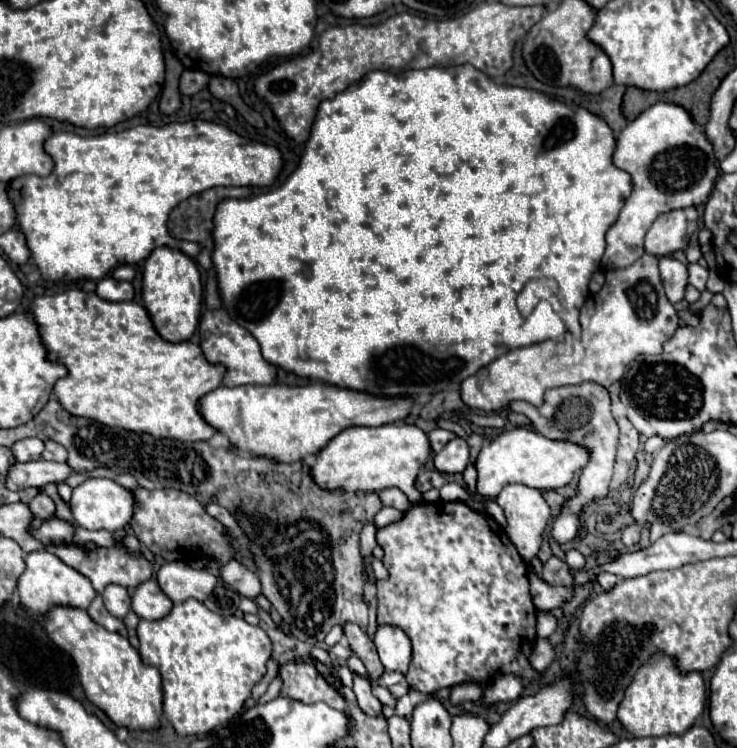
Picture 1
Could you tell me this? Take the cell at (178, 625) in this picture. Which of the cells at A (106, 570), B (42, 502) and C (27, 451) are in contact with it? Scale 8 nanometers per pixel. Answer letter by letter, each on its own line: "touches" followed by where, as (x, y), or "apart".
A: apart
B: apart
C: apart

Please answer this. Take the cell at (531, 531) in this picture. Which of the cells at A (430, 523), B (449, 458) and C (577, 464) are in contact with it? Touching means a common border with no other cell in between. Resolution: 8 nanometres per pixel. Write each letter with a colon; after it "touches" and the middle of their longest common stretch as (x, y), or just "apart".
A: touches (513, 544)
B: apart
C: touches (519, 483)

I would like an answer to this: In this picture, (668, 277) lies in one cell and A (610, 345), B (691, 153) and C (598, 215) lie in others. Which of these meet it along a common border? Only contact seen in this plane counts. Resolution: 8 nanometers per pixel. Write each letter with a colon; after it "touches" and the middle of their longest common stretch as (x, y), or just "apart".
A: touches (663, 285)
B: apart
C: apart

